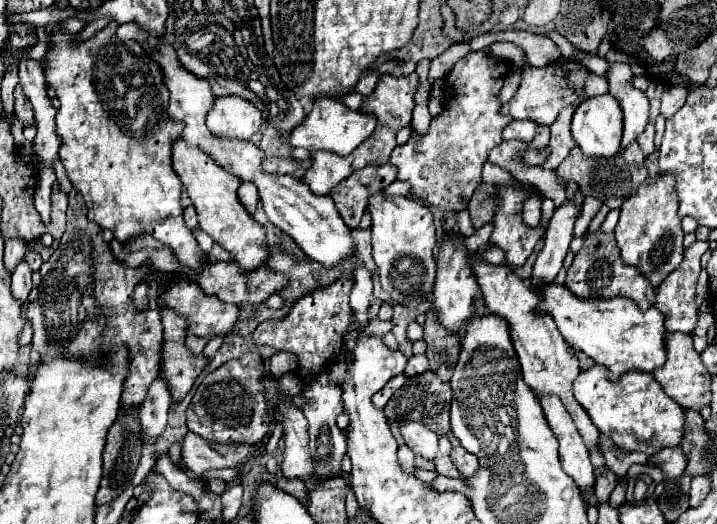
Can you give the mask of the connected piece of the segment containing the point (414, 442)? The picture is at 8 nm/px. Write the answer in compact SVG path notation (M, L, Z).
M402 423L400 433L402 433L404 443L414 453L418 453L426 459L434 459L434 455L438 451L438 435L434 431L430 431L422 423Z

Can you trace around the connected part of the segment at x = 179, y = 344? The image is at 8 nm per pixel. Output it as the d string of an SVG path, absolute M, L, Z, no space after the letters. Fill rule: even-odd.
M160 307L160 319L164 327L162 339L162 359L164 371L162 379L168 383L168 391L172 395L172 403L178 403L192 389L196 377L210 363L202 353L192 355L186 347L186 319L182 315L172 313L168 307Z

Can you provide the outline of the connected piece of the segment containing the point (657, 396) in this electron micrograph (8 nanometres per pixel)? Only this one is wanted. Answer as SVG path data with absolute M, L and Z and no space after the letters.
M594 365L586 371L580 371L580 377L574 381L574 397L588 411L592 423L624 451L642 451L652 457L656 451L666 447L678 447L682 441L684 427L684 411L682 407L670 399L660 383L652 375L644 375L642 371L630 371L622 375L618 381L610 381L606 377L606 367Z

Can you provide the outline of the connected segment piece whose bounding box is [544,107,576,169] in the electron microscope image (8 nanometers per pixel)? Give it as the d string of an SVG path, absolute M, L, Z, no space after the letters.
M564 107L564 111L560 111L556 123L552 123L552 137L550 137L550 147L552 147L552 155L548 157L548 161L544 163L546 169L556 169L570 153L570 149L576 145L572 135L570 135L570 121L574 115L576 107Z

